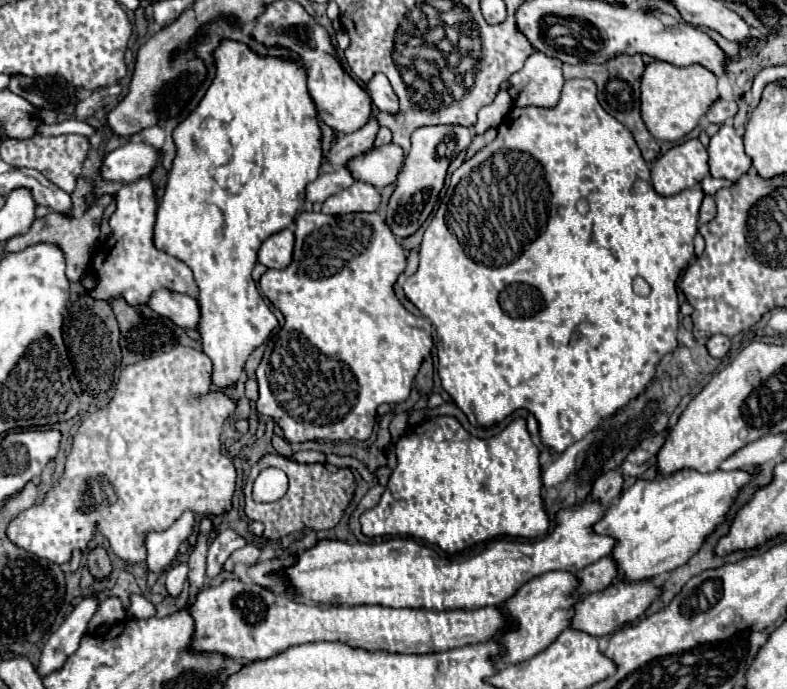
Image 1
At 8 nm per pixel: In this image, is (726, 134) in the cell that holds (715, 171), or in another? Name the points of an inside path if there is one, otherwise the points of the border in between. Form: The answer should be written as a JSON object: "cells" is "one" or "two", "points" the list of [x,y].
{"cells":"one","points":[[716,151]]}

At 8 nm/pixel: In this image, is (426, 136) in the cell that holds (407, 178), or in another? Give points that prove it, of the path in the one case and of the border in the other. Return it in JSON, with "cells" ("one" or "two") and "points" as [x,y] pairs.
{"cells":"one","points":[[428,148]]}

